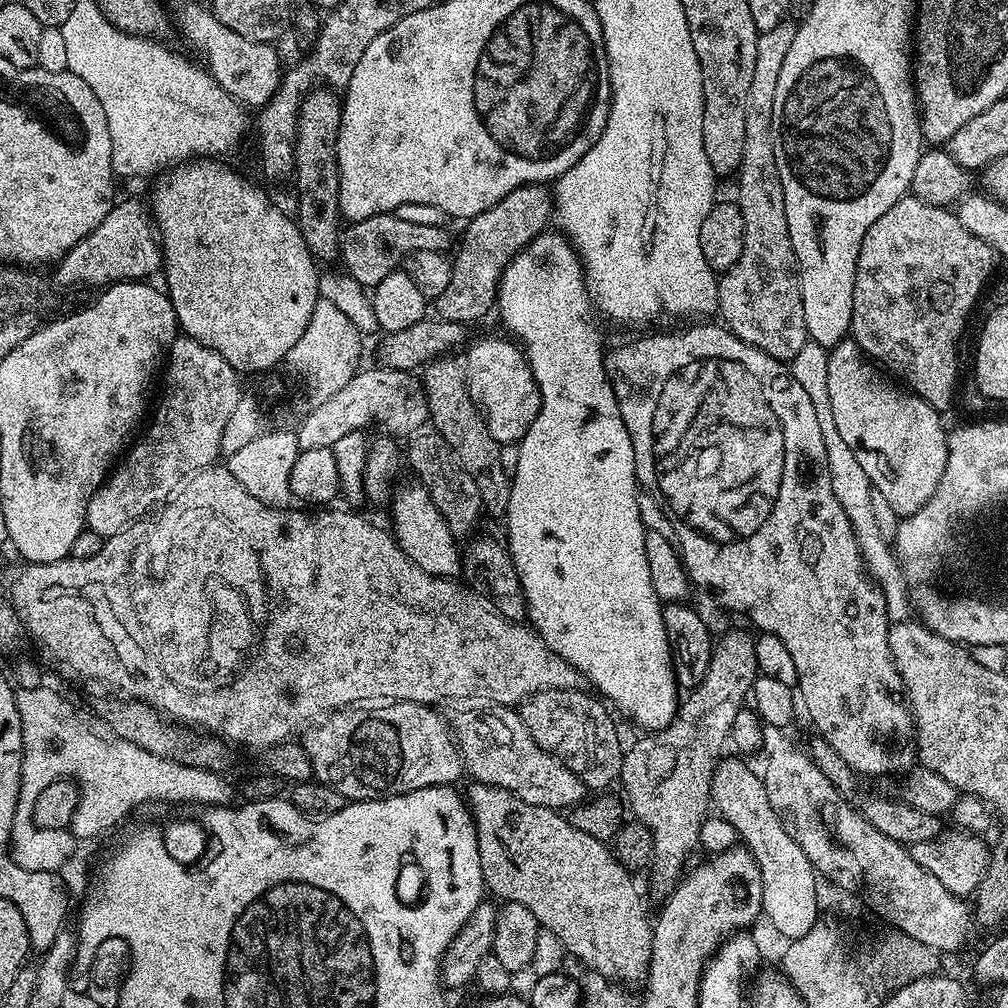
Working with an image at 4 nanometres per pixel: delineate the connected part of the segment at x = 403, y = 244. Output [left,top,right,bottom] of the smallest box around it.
[341,213,450,288]

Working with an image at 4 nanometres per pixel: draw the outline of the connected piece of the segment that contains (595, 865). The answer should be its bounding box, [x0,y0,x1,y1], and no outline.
[466,783,653,986]

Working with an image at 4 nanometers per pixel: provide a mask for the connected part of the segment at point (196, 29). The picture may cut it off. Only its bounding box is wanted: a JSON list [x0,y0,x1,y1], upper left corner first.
[180,4,282,110]

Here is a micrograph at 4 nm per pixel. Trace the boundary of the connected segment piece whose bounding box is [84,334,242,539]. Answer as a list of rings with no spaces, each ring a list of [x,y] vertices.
[[[177,335],[168,345],[166,368],[167,364],[164,393],[148,433],[141,438],[140,444],[133,443],[127,449],[128,457],[126,452],[109,471],[107,476],[111,483],[103,480],[87,502],[85,525],[105,539],[151,513],[155,504],[163,505],[185,481],[217,463],[223,431],[241,400],[241,377],[236,369],[222,358],[222,354],[202,346],[202,342],[194,338]]]

